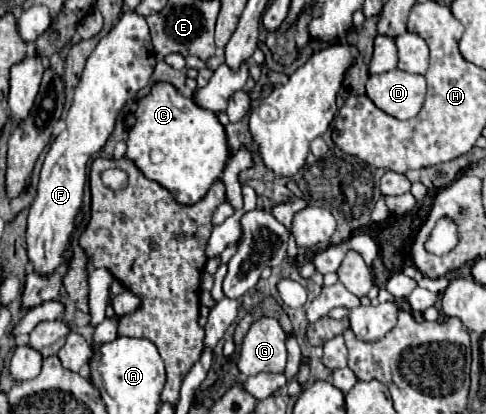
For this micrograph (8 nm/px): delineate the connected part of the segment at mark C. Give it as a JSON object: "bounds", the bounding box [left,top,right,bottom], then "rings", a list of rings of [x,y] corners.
{"bounds":[127,84,229,204],"rings":[[[155,84],[151,94],[139,100],[135,126],[127,138],[127,158],[149,178],[167,188],[179,204],[195,204],[223,174],[229,158],[225,128],[211,110],[197,106],[171,84]]]}

